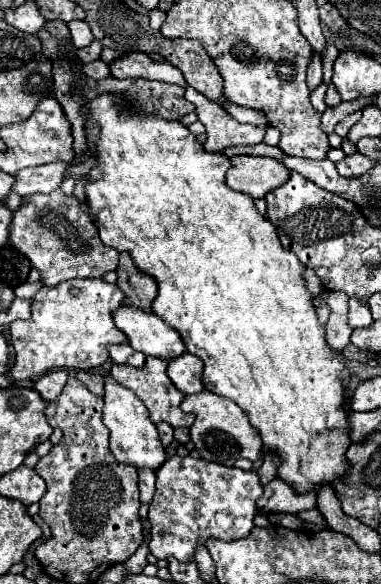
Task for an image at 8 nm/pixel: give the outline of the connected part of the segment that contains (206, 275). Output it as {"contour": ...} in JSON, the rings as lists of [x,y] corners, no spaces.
{"contour":[[[100,93],[98,97],[94,97],[88,103],[88,109],[84,111],[84,119],[90,125],[98,125],[98,129],[100,129],[98,139],[94,141],[98,165],[94,165],[94,169],[88,173],[88,183],[84,185],[86,203],[90,207],[90,217],[96,223],[100,239],[104,245],[114,247],[120,253],[128,251],[134,265],[140,269],[140,273],[156,279],[160,289],[158,289],[158,295],[152,303],[152,311],[158,317],[162,317],[170,327],[180,331],[180,335],[186,343],[186,351],[190,351],[192,355],[196,355],[204,361],[202,381],[204,381],[206,389],[220,395],[220,397],[232,399],[246,413],[250,425],[254,425],[260,431],[260,437],[264,441],[264,451],[274,451],[276,455],[282,457],[278,477],[286,479],[292,487],[296,487],[298,493],[310,491],[318,483],[330,483],[332,479],[340,477],[348,469],[348,463],[344,457],[344,453],[348,449],[348,421],[346,421],[348,411],[342,407],[344,405],[344,387],[350,379],[346,361],[340,353],[332,351],[326,345],[324,325],[318,323],[312,295],[306,291],[304,281],[302,281],[302,271],[306,267],[300,265],[298,257],[292,251],[284,251],[284,247],[278,241],[276,227],[264,215],[258,213],[252,197],[238,193],[226,185],[226,171],[230,167],[230,157],[226,157],[224,153],[208,153],[204,149],[204,145],[196,139],[196,135],[188,127],[184,127],[180,121],[166,121],[158,115],[142,115],[136,111],[132,111],[132,115],[130,115],[130,111],[126,111],[126,107],[124,107],[124,99],[120,93]]]}

